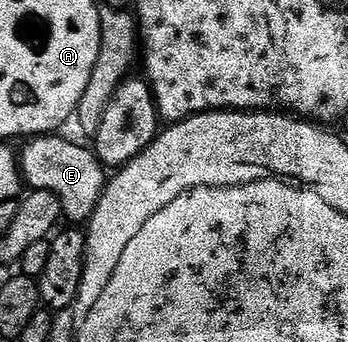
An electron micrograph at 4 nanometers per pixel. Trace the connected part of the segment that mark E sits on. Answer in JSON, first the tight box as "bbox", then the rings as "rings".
{"bbox":[19,133,107,225],"rings":[[[50,133],[30,138],[26,142],[29,144],[19,151],[21,177],[26,188],[34,191],[49,190],[57,196],[62,205],[62,216],[73,222],[70,224],[81,225],[92,217],[101,200],[107,182],[107,171],[88,146],[80,147],[63,136],[61,133]]]}

